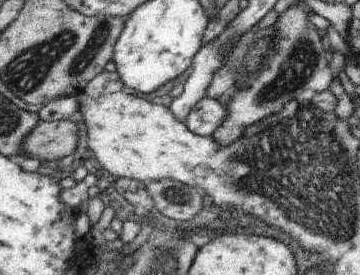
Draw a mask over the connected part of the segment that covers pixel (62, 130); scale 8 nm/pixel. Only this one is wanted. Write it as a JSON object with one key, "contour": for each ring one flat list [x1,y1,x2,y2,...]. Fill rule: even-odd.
{"contour":[[74,121,44,122,26,139,22,156,39,158,46,162,60,161,74,155,80,141,80,129]]}

